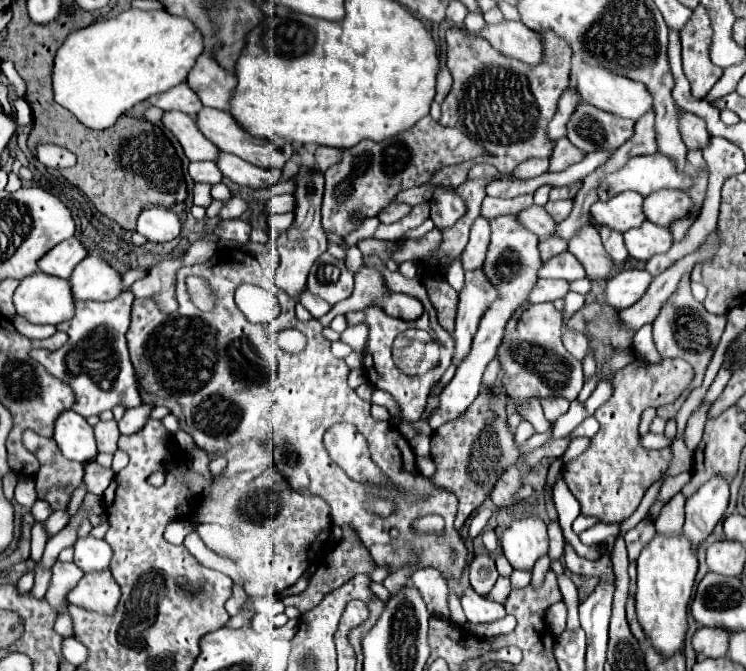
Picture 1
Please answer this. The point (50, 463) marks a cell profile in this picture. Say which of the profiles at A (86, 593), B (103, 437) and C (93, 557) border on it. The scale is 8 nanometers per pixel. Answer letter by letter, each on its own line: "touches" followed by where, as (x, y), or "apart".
A: apart
B: apart
C: apart

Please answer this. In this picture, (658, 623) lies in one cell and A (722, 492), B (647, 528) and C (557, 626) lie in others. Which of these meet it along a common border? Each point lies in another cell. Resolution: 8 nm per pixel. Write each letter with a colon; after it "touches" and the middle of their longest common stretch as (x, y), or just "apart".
A: touches (688, 543)
B: touches (644, 546)
C: apart

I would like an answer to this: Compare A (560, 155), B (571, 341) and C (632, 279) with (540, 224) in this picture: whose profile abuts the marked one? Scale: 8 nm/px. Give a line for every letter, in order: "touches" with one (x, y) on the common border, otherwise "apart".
A: apart
B: apart
C: apart

